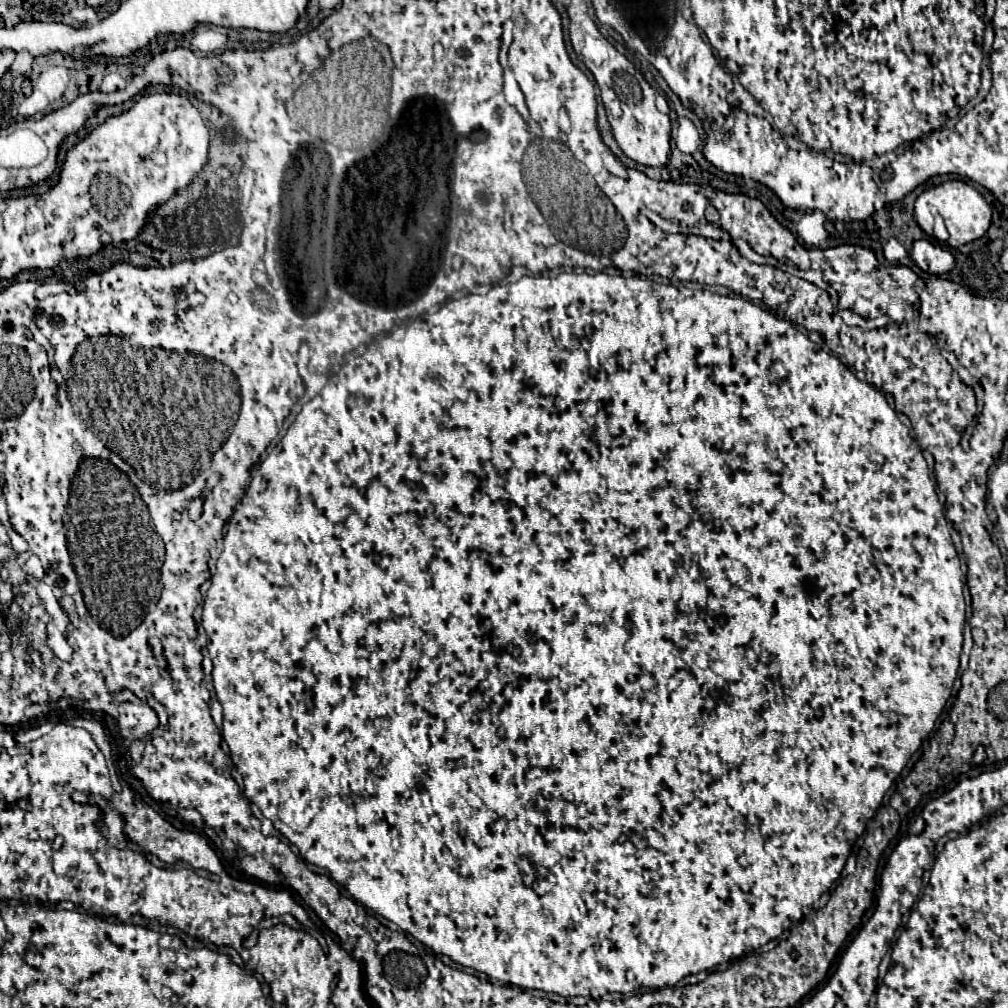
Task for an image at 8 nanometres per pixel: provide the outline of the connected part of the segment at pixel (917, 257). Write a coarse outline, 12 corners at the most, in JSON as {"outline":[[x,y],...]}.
{"outline":[[927,240],[913,242],[911,260],[927,274],[945,274],[951,252]]}

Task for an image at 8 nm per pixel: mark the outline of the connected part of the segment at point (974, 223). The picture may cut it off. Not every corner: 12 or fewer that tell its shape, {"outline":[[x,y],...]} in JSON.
{"outline":[[947,180],[915,200],[915,220],[933,234],[935,216],[949,246],[981,238],[991,208],[971,184]]}

